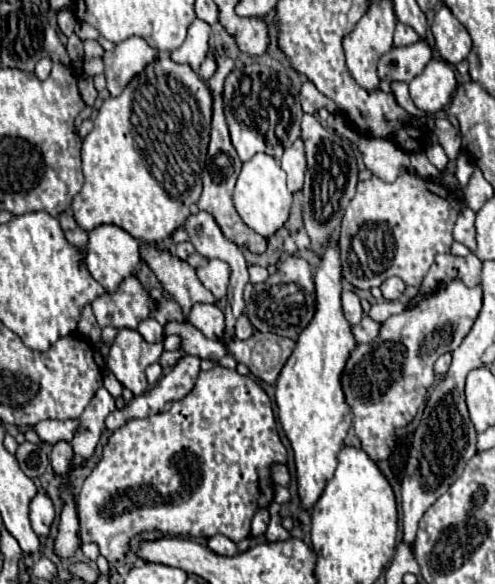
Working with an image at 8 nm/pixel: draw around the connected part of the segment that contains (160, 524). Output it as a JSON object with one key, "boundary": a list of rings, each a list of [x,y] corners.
{"boundary":[[[216,366],[208,372],[200,372],[194,390],[188,396],[184,396],[182,400],[174,402],[168,412],[160,412],[160,414],[154,414],[148,418],[134,418],[134,420],[128,420],[122,428],[114,430],[114,434],[110,436],[110,440],[104,448],[102,460],[90,472],[90,476],[84,480],[80,496],[78,496],[80,498],[78,516],[80,516],[80,528],[82,528],[80,538],[82,538],[82,542],[96,542],[100,546],[100,554],[108,562],[122,560],[128,550],[130,538],[142,530],[160,530],[162,534],[178,534],[178,536],[188,536],[188,538],[212,538],[214,534],[224,534],[230,540],[240,542],[242,538],[250,536],[250,522],[252,522],[254,514],[262,508],[268,508],[274,500],[274,480],[272,480],[274,464],[286,464],[286,448],[278,436],[272,400],[264,392],[264,388],[256,382],[256,378],[240,376],[236,370],[228,370],[222,366]]]}

